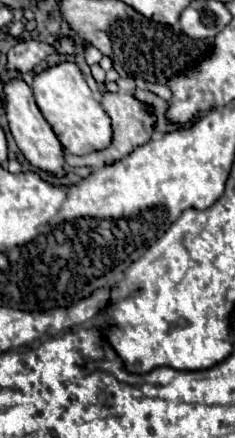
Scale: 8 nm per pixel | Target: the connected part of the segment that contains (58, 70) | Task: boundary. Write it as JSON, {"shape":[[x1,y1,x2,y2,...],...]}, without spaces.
{"shape":[[66,61,66,63,60,63,56,67,46,69,40,75,36,75,32,91,36,97,36,105,40,107,42,115,46,117,46,121,50,123,50,127,54,129,56,137,60,139,62,147,68,153,86,155,92,151,106,149,112,143,114,131,112,131,110,117,102,109,102,105,94,97,94,93,90,91,82,71,74,63]]}

